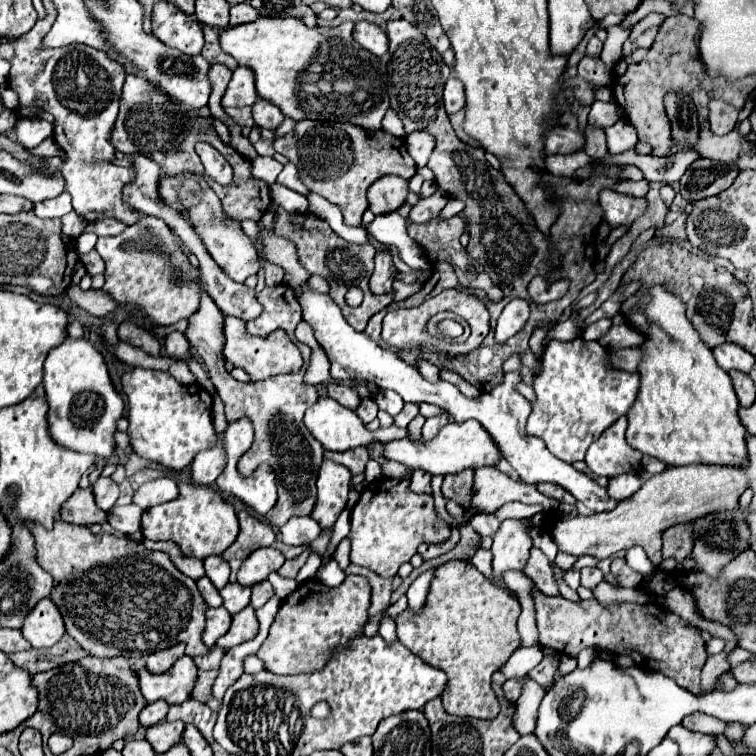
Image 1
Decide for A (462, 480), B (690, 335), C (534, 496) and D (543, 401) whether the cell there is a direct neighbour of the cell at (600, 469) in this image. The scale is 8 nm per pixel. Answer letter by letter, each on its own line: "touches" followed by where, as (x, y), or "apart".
A: apart
B: touches (627, 441)
C: apart
D: touches (601, 433)

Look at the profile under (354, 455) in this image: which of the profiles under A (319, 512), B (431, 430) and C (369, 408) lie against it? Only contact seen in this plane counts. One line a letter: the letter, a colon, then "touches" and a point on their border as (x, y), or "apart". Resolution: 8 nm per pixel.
A: touches (340, 463)
B: apart
C: apart

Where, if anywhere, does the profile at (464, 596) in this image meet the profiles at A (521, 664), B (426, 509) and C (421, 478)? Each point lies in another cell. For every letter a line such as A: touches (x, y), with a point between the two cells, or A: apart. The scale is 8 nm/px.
A: touches (509, 657)
B: apart
C: apart

